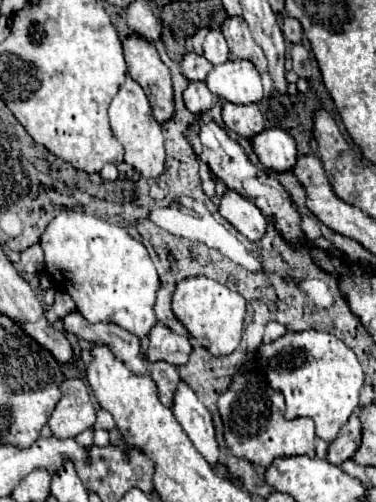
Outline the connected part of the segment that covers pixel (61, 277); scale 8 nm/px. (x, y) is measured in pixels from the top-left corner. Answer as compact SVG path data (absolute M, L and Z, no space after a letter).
M62 210L48 224L46 232L40 238L40 246L46 256L46 270L56 272L54 286L72 296L76 310L88 318L88 322L112 322L139 338L148 335L150 328L156 324L154 302L156 292L160 290L160 280L144 244L134 240L124 228L108 224L92 214L86 214L82 210Z

